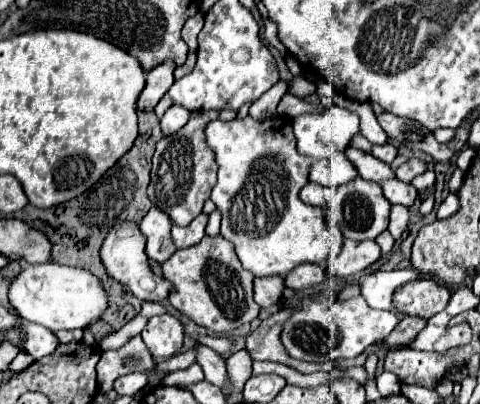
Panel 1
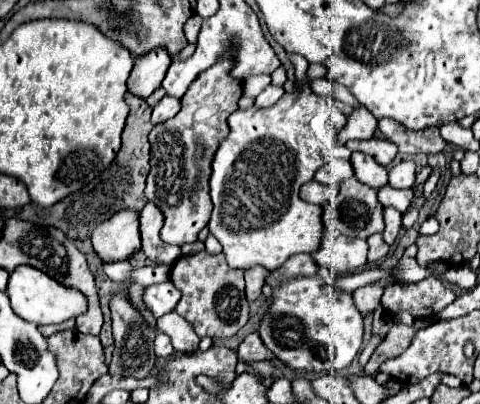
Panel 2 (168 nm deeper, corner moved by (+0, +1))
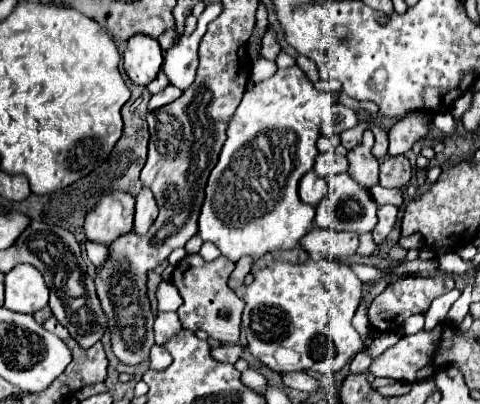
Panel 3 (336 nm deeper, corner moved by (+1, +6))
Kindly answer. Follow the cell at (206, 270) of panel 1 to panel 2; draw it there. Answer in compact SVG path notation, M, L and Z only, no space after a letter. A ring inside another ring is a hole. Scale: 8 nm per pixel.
M206 251L180 257L172 267L172 283L180 289L182 299L176 313L182 315L198 333L198 337L232 337L248 321L248 301L244 297L244 281L240 269L230 269L222 255L208 255Z

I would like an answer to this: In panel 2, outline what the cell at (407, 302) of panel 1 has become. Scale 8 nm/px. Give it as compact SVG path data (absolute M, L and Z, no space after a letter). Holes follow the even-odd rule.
M428 277L418 283L394 283L384 289L382 307L388 315L414 311L414 319L432 319L456 299L456 293L440 279Z

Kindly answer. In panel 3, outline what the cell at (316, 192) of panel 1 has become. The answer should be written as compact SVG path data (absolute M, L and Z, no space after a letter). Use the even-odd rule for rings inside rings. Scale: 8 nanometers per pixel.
M307 172L299 182L299 198L311 206L317 206L321 198L329 194L329 180L317 176L315 172Z

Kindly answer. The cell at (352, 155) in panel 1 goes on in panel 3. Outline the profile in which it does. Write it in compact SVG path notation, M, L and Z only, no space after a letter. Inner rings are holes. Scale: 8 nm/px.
M366 130L361 144L347 152L349 174L365 188L373 188L375 184L379 184L379 162L371 154L374 141L375 138L371 130Z

